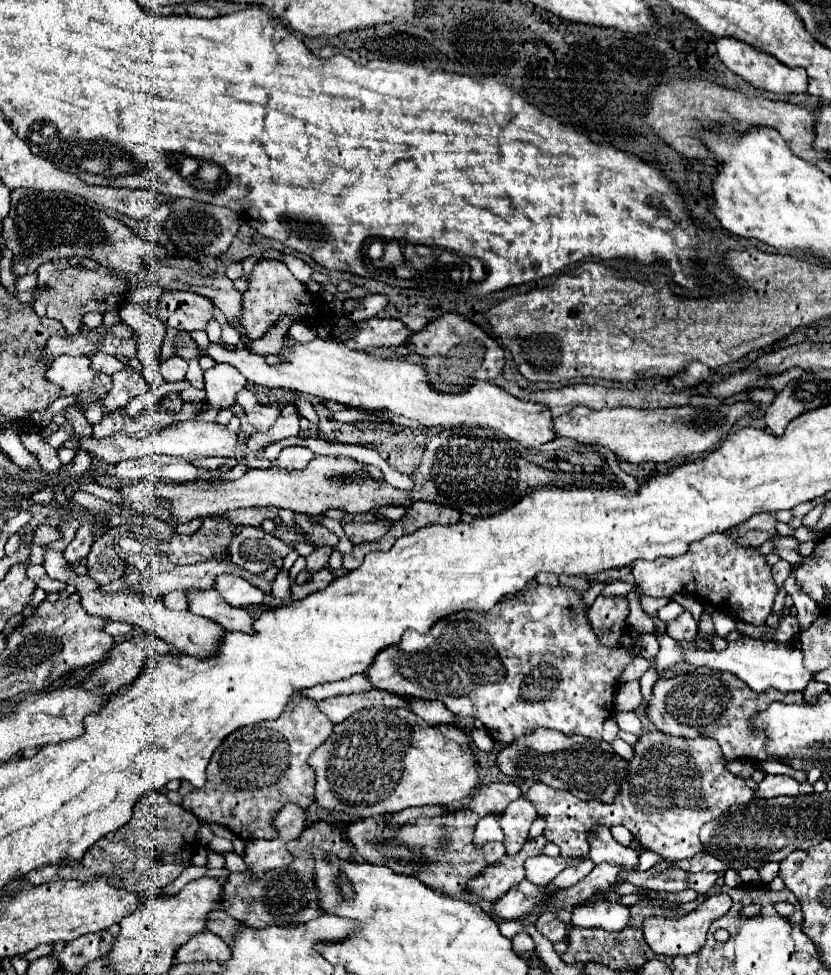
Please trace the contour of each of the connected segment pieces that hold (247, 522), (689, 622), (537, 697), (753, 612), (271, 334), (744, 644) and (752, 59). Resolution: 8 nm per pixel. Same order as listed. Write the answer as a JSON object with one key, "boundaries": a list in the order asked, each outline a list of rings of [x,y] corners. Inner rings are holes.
{"boundaries":[[[[246,508],[246,510],[234,510],[224,516],[232,520],[234,526],[260,526],[266,518],[278,518],[280,508]]],[[[684,612],[680,614],[676,620],[668,622],[666,624],[666,634],[674,640],[696,640],[698,638],[698,632],[696,632],[696,620],[692,618],[690,612]]],[[[532,584],[524,592],[518,592],[516,596],[508,596],[508,598],[500,600],[494,608],[496,610],[490,610],[490,612],[476,612],[476,610],[454,612],[452,616],[440,618],[426,634],[418,634],[416,630],[406,630],[400,644],[392,644],[392,646],[388,646],[376,654],[374,662],[364,672],[366,678],[372,682],[374,688],[386,690],[392,694],[424,698],[424,700],[444,700],[444,704],[454,714],[458,714],[462,718],[482,720],[486,730],[492,734],[492,738],[502,742],[502,744],[512,744],[518,738],[526,736],[526,732],[530,732],[534,728],[552,728],[552,730],[558,730],[564,734],[582,734],[586,738],[600,740],[602,738],[602,724],[614,714],[614,696],[622,684],[620,676],[622,676],[624,668],[632,662],[632,654],[626,648],[608,648],[608,646],[600,644],[598,636],[592,632],[592,624],[588,624],[588,606],[584,602],[584,596],[580,592],[576,592],[574,588],[568,588],[568,586],[552,588],[552,586]]],[[[710,534],[678,558],[658,558],[658,560],[636,560],[632,564],[632,576],[636,586],[646,596],[672,598],[674,594],[686,594],[702,602],[706,608],[730,614],[734,620],[742,620],[754,626],[762,626],[772,614],[774,598],[778,586],[772,578],[772,566],[758,548],[740,548],[732,536]]],[[[282,316],[282,318],[280,318],[280,322],[278,322],[276,326],[269,328],[268,332],[262,338],[253,341],[246,336],[243,336],[242,340],[256,354],[276,355],[281,348],[283,338],[286,336],[286,332],[288,332],[288,328],[290,328],[290,324],[292,324],[292,322],[294,322],[292,318]]],[[[740,638],[736,642],[730,642],[726,650],[696,650],[694,642],[682,642],[686,652],[686,662],[694,666],[710,666],[714,670],[726,670],[736,674],[740,680],[744,680],[754,692],[766,692],[770,686],[788,694],[788,692],[802,692],[806,686],[814,680],[814,674],[808,672],[804,666],[804,654],[796,646],[778,644],[778,642],[762,642],[756,638]]],[[[732,36],[716,38],[716,46],[718,46],[718,58],[726,64],[726,68],[730,68],[732,72],[742,76],[756,88],[764,88],[764,90],[770,90],[776,94],[806,92],[806,88],[808,88],[808,76],[806,76],[804,68],[788,68],[788,66],[780,64],[780,60],[776,60],[774,56],[768,56],[768,52],[760,52],[758,48],[752,48],[750,44],[744,44],[740,40],[732,40]]]]}

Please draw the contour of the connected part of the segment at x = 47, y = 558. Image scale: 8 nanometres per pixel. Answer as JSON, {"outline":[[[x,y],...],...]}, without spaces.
{"outline":[[[44,546],[44,568],[46,568],[46,572],[52,580],[72,584],[78,590],[78,594],[82,598],[82,606],[88,614],[110,618],[110,620],[124,620],[128,624],[134,624],[134,626],[146,630],[148,634],[156,634],[158,638],[166,640],[176,650],[180,650],[188,656],[196,656],[200,660],[212,658],[216,654],[216,650],[220,648],[222,638],[228,634],[228,630],[220,628],[220,624],[216,624],[214,620],[208,620],[204,616],[196,616],[192,612],[170,610],[160,598],[140,596],[140,592],[130,592],[130,590],[104,592],[104,590],[100,590],[100,586],[90,576],[78,576],[72,570],[72,564],[68,564],[68,560],[64,560],[62,552],[58,552],[54,548],[48,548],[48,546]]]}

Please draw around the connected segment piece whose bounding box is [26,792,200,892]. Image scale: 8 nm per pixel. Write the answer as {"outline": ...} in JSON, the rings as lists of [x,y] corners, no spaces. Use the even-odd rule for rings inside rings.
{"outline":[[[148,792],[134,804],[132,820],[118,828],[116,832],[100,838],[82,862],[72,866],[42,866],[26,874],[26,880],[32,884],[48,884],[56,880],[80,880],[88,882],[100,876],[118,876],[128,890],[146,890],[146,888],[164,888],[172,884],[188,866],[192,866],[192,854],[198,848],[196,832],[200,820],[186,812],[182,806],[168,802],[164,792]]]}

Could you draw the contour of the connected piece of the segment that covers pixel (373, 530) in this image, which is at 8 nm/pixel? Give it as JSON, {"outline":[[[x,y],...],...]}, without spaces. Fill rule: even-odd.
{"outline":[[[382,520],[362,524],[362,522],[350,522],[344,524],[344,534],[350,538],[352,544],[362,544],[362,542],[372,542],[382,538],[388,532],[388,524]]]}

